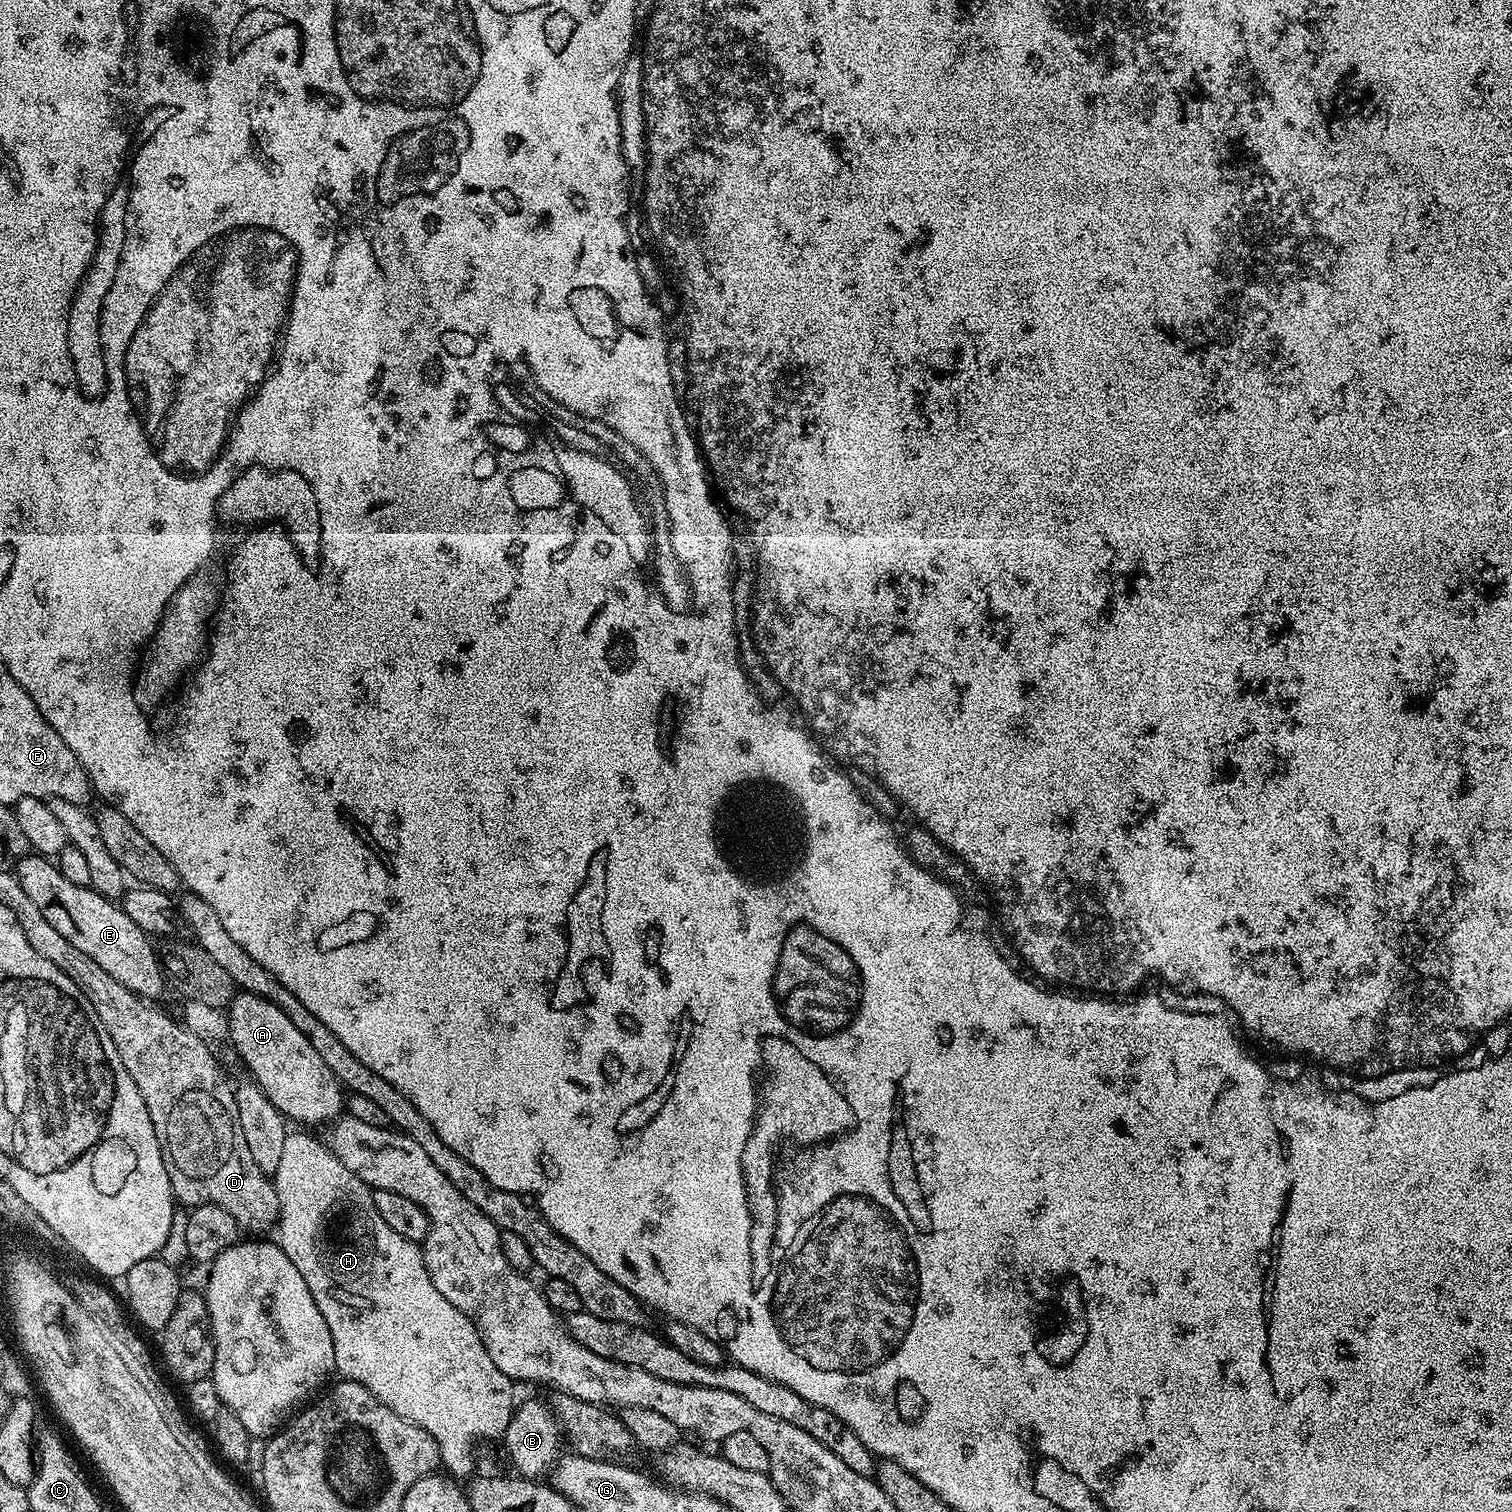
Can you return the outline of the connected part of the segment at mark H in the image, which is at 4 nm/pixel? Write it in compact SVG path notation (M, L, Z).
M308 1130L296 1131L300 1132L286 1132L283 1155L274 1175L280 1203L278 1243L286 1258L298 1266L298 1274L310 1286L314 1303L326 1318L326 1326L330 1326L336 1372L343 1379L366 1386L394 1414L424 1428L436 1439L440 1463L453 1477L471 1477L477 1471L472 1453L476 1440L503 1437L506 1426L510 1426L517 1403L514 1382L494 1366L470 1318L438 1294L424 1265L421 1245L402 1238L378 1214L373 1189L354 1170L346 1170L323 1139L315 1140Z

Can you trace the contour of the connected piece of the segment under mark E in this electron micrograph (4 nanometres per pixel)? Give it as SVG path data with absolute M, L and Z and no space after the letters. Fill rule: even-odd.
M29 854L19 857L15 864L14 874L18 878L22 890L26 890L30 902L34 902L34 906L38 906L38 910L42 910L42 918L46 918L46 922L50 922L50 926L54 926L54 930L58 930L58 934L62 934L62 938L66 938L66 942L70 942L70 946L75 946L76 949L82 950L82 954L94 958L94 962L98 962L98 966L102 966L102 970L106 970L106 974L110 974L110 978L122 982L122 986L126 986L126 990L130 990L136 996L141 996L143 1000L152 1002L155 1001L155 996L163 994L164 984L166 988L166 973L157 949L156 952L152 949L153 941L147 932L143 932L123 912L115 899L103 896L91 887L74 886L74 882L62 878L62 874L49 857Z

